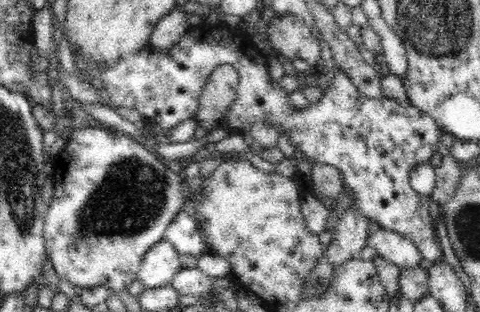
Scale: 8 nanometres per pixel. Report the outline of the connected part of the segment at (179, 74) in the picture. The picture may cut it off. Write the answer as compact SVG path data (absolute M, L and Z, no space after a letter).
M198 25L195 28L190 27L181 37L181 41L177 41L173 45L173 47L169 47L169 50L156 50L153 49L150 45L147 47L143 47L143 51L137 51L137 53L133 53L133 55L125 55L125 57L121 57L121 61L118 61L116 64L112 66L103 66L100 70L97 68L93 68L91 66L91 62L87 62L88 59L84 57L84 55L80 55L78 51L73 52L73 59L75 59L75 67L77 67L77 73L83 73L81 77L88 77L87 80L90 83L94 84L94 86L101 91L103 94L109 97L109 101L111 101L111 105L114 108L116 107L127 107L127 109L135 109L135 111L139 111L143 117L149 119L151 123L161 132L168 133L173 130L174 127L177 127L181 121L185 121L185 119L194 119L197 111L199 111L200 105L200 97L201 93L203 93L203 87L207 85L207 81L209 81L209 77L213 71L215 71L216 67L219 65L227 64L235 67L239 74L238 88L236 89L236 98L235 101L230 105L228 112L222 117L220 121L220 125L224 125L225 127L230 127L231 133L239 133L244 135L245 131L249 129L249 125L253 125L253 123L259 123L259 121L264 121L264 123L268 123L269 125L275 125L280 129L280 133L288 133L289 139L291 139L291 145L293 145L294 149L300 149L300 152L303 153L304 157L307 159L307 162L310 164L313 163L326 163L327 165L336 167L342 175L343 179L343 191L351 192L353 194L351 207L353 211L360 213L365 217L368 217L371 221L379 224L381 228L388 229L389 231L396 231L400 233L403 237L410 239L416 246L417 249L422 253L422 257L425 259L429 259L432 263L435 262L445 262L444 255L441 250L441 246L439 246L439 242L437 242L434 230L433 230L433 220L431 220L431 216L429 216L429 203L431 203L431 198L429 195L421 195L411 187L409 184L409 176L413 169L415 169L420 163L427 163L431 161L431 155L437 151L437 148L440 146L441 134L444 132L439 124L430 116L427 112L421 111L416 107L413 107L410 104L400 104L391 98L375 98L371 99L365 95L361 95L359 90L353 85L349 76L342 71L340 73L335 73L330 86L325 90L324 94L317 101L317 103L309 104L307 107L297 109L291 104L289 104L288 92L281 86L280 81L275 81L271 78L271 74L269 74L269 70L267 70L267 60L263 55L262 51L258 50L256 46L252 43L252 39L244 30L239 30L237 25L216 25L213 28L207 25Z

